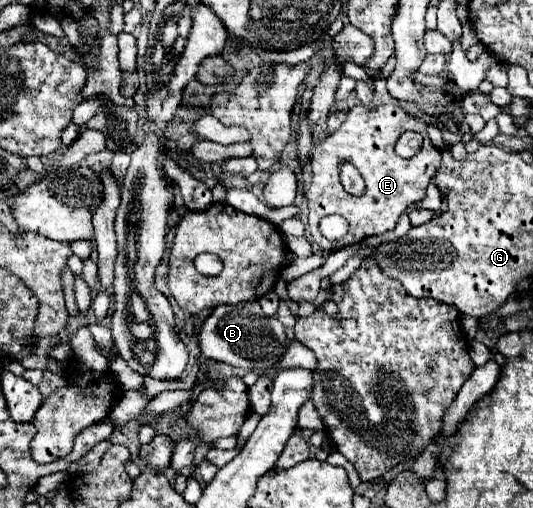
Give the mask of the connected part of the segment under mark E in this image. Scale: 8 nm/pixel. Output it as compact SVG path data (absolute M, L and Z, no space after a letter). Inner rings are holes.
M394 103L378 105L374 111L368 111L362 105L352 107L344 123L338 127L338 131L334 131L324 141L320 141L312 151L312 159L310 159L312 183L306 193L306 199L310 207L310 233L314 243L318 243L320 249L342 249L346 245L360 243L364 237L392 231L400 215L406 211L406 207L426 197L426 187L440 167L440 157L442 157L440 151L434 149L434 145L428 139L426 125L420 119L414 119L408 113L404 113L398 105ZM408 129L424 137L424 145L414 155L414 159L402 159L394 153L394 143ZM344 161L350 161L356 169L360 169L366 181L364 195L354 197L342 189L340 163ZM334 213L344 217L350 229L342 239L328 241L320 233L318 223L322 217L334 215Z

